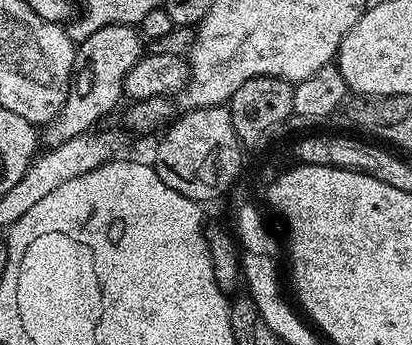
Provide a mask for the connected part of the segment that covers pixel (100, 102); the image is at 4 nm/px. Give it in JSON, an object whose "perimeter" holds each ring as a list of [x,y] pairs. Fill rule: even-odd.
{"perimeter":[[[106,25],[101,31],[93,31],[89,39],[78,42],[75,50],[75,72],[71,88],[61,111],[41,129],[44,146],[54,147],[82,133],[90,133],[106,113],[115,109],[119,100],[124,100],[123,84],[133,67],[144,56],[145,41],[134,25]]]}

